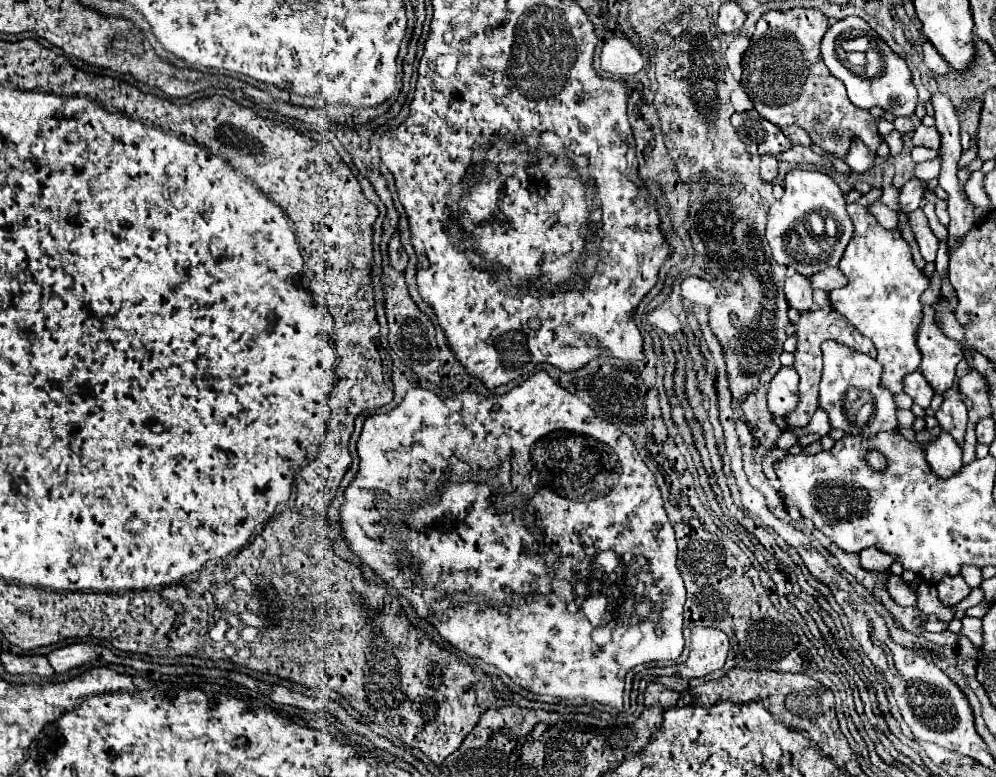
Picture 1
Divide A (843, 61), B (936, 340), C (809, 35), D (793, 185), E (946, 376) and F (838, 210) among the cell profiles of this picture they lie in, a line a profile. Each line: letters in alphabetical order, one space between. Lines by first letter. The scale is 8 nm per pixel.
A
B E
C
D F

